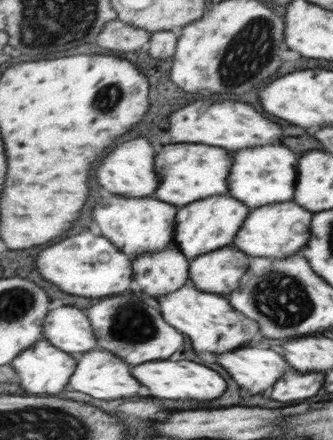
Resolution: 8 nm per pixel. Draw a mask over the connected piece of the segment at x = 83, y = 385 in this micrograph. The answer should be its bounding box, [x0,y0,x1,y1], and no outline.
[71,349,141,399]

